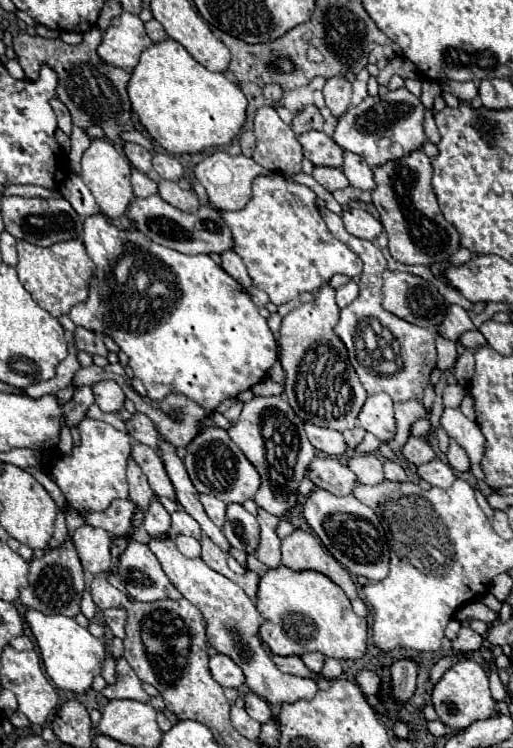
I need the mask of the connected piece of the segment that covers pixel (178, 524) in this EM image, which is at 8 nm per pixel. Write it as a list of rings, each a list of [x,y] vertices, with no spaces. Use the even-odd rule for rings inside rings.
[[[185,510],[175,512],[171,518],[173,518],[173,520],[171,520],[171,528],[169,528],[169,530],[173,530],[173,534],[181,534],[181,530],[183,530],[185,536],[201,538],[201,528],[199,528],[199,524],[197,524]],[[193,526],[197,526],[197,530],[195,530]]]

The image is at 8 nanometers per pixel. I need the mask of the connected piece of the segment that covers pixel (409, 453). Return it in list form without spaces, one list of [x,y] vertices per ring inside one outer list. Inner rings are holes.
[[[411,436],[411,438],[407,440],[407,444],[403,446],[401,454],[405,456],[407,462],[411,462],[411,464],[415,464],[415,466],[425,464],[425,462],[437,458],[435,450],[433,450],[425,440],[423,440],[423,438],[415,438],[415,436]]]

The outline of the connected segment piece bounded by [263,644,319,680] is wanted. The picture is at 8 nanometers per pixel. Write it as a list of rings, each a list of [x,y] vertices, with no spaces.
[[[263,644],[263,648],[265,648],[265,652],[269,654],[269,658],[279,666],[281,672],[285,672],[285,674],[293,674],[293,676],[309,676],[309,678],[319,680],[319,674],[313,674],[311,670],[307,670],[299,656],[279,656],[279,654],[273,654],[271,648],[269,648],[267,644]]]

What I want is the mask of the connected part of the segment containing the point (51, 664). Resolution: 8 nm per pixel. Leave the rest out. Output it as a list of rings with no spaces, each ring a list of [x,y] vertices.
[[[29,608],[25,614],[25,620],[37,640],[49,678],[63,690],[71,690],[71,692],[89,690],[93,678],[101,672],[101,666],[105,660],[105,642],[101,638],[91,636],[87,628],[79,626],[69,616],[43,614],[39,610]]]

